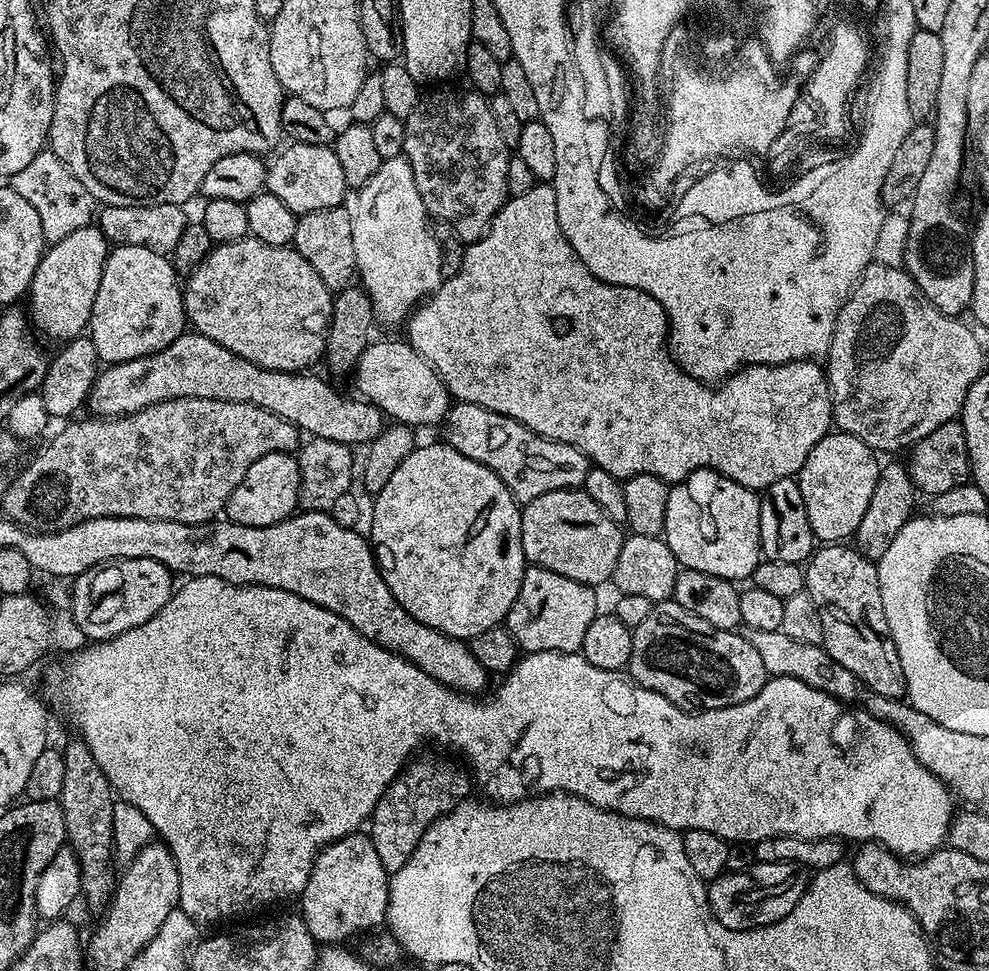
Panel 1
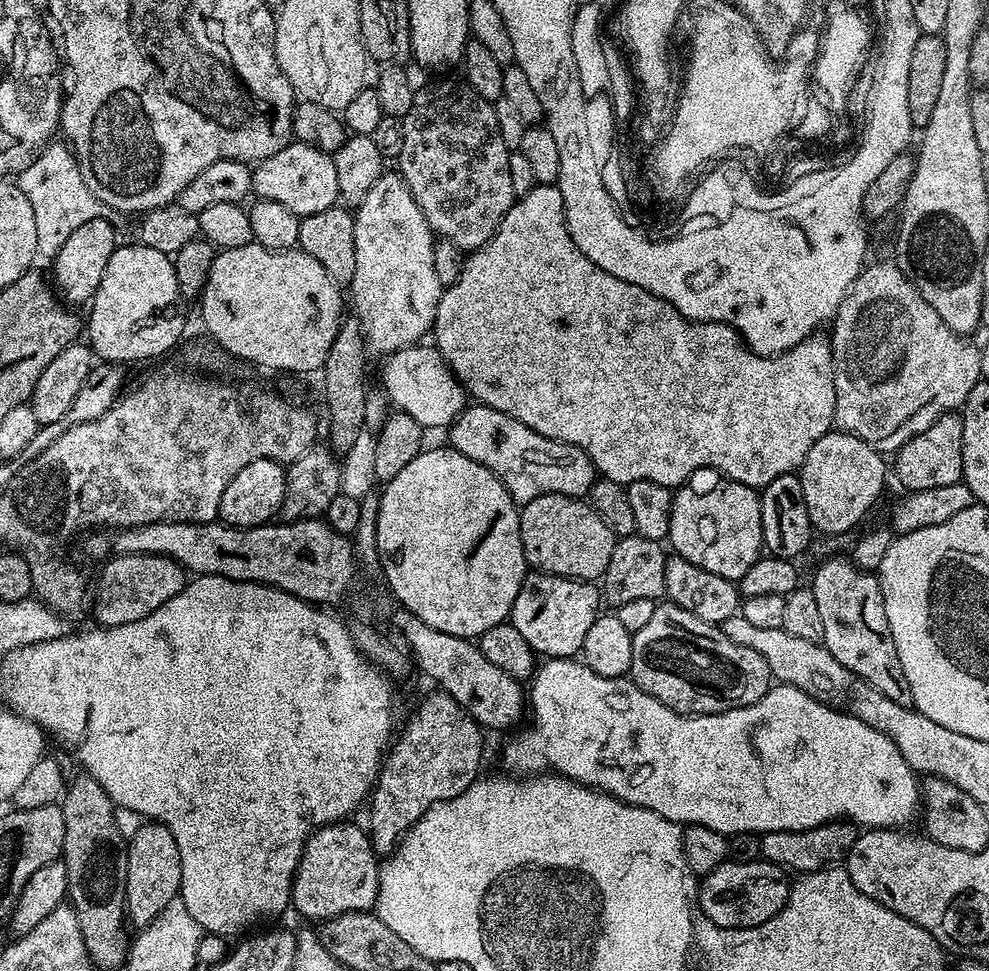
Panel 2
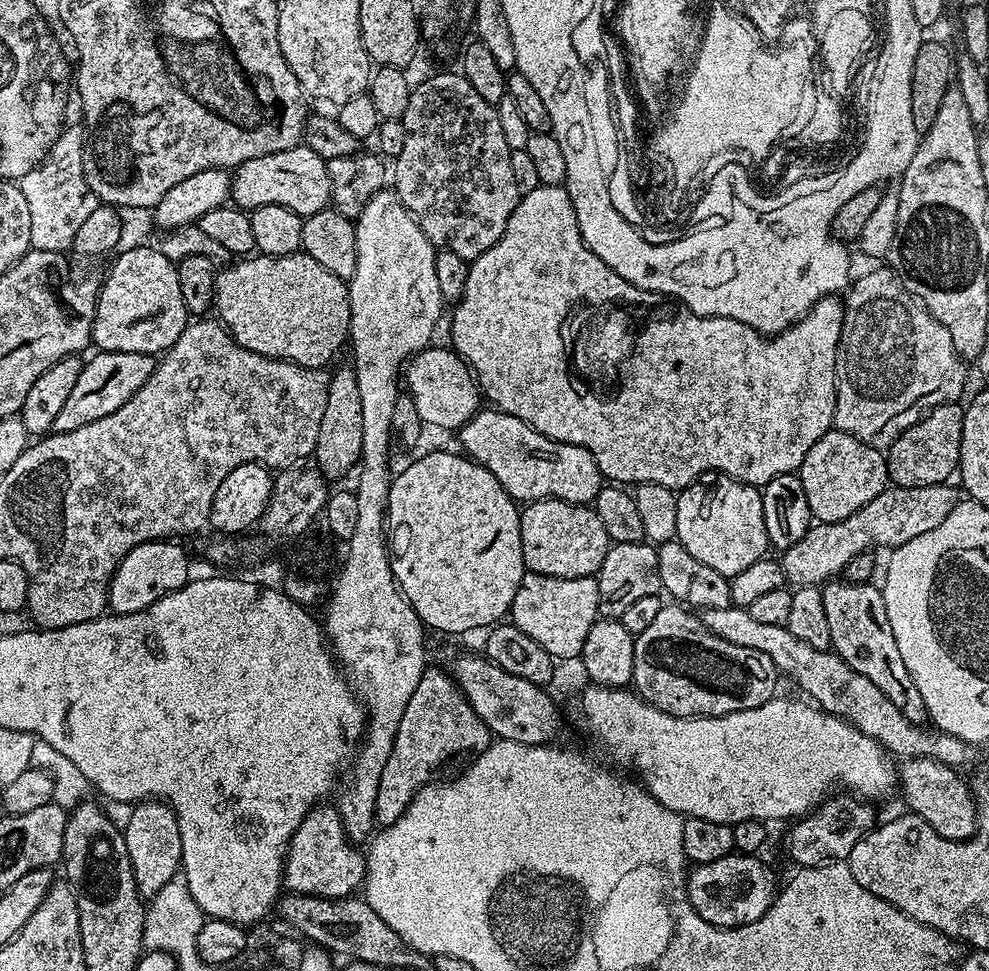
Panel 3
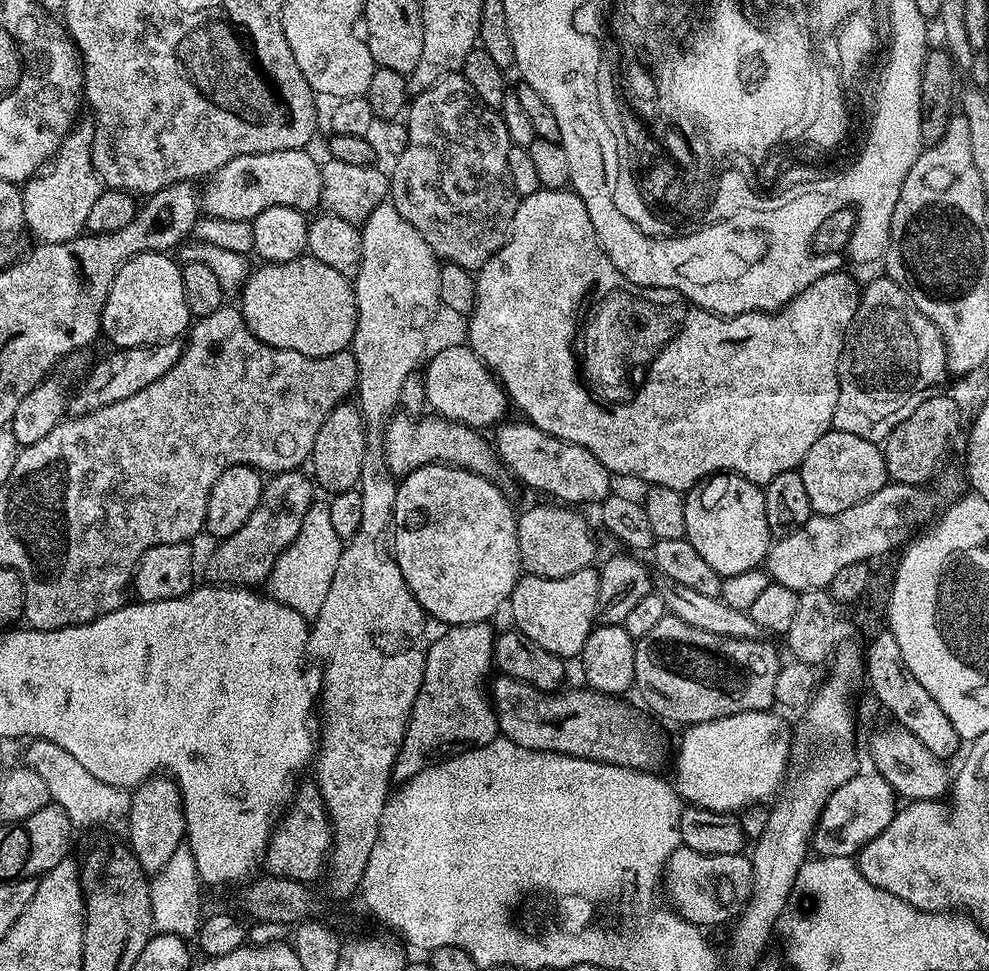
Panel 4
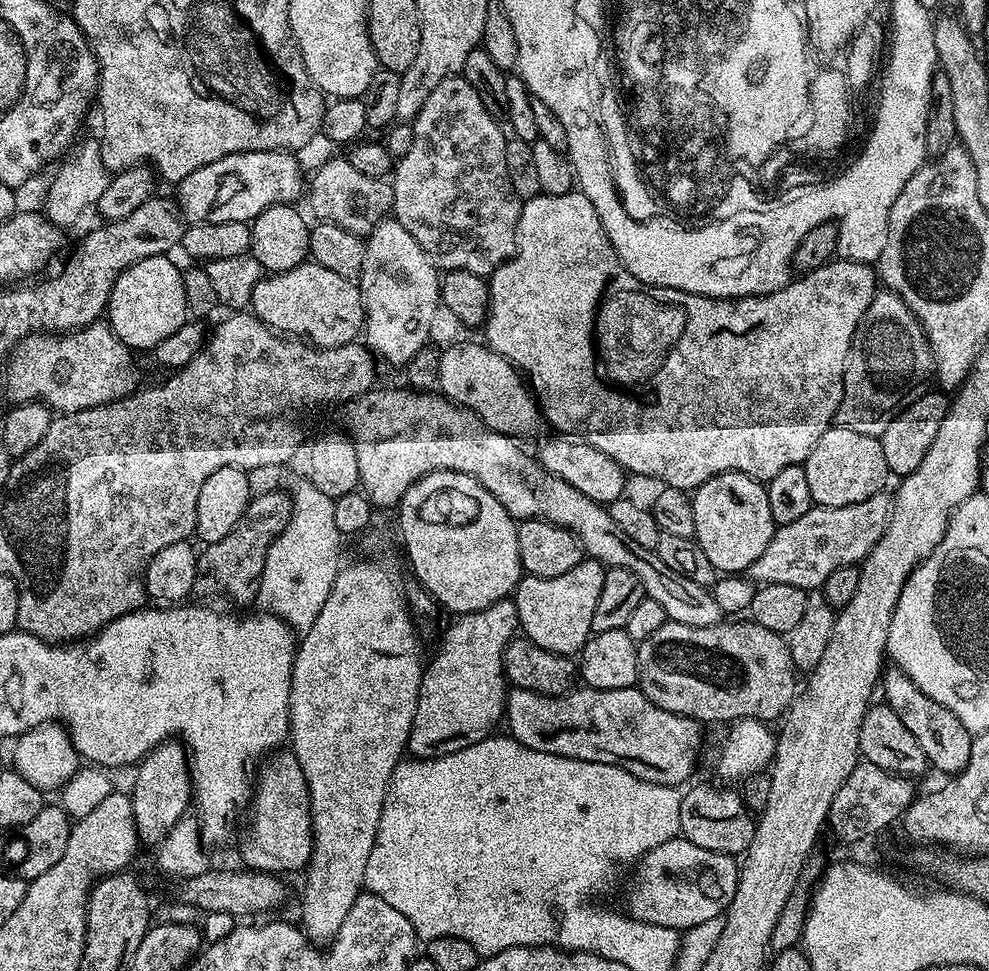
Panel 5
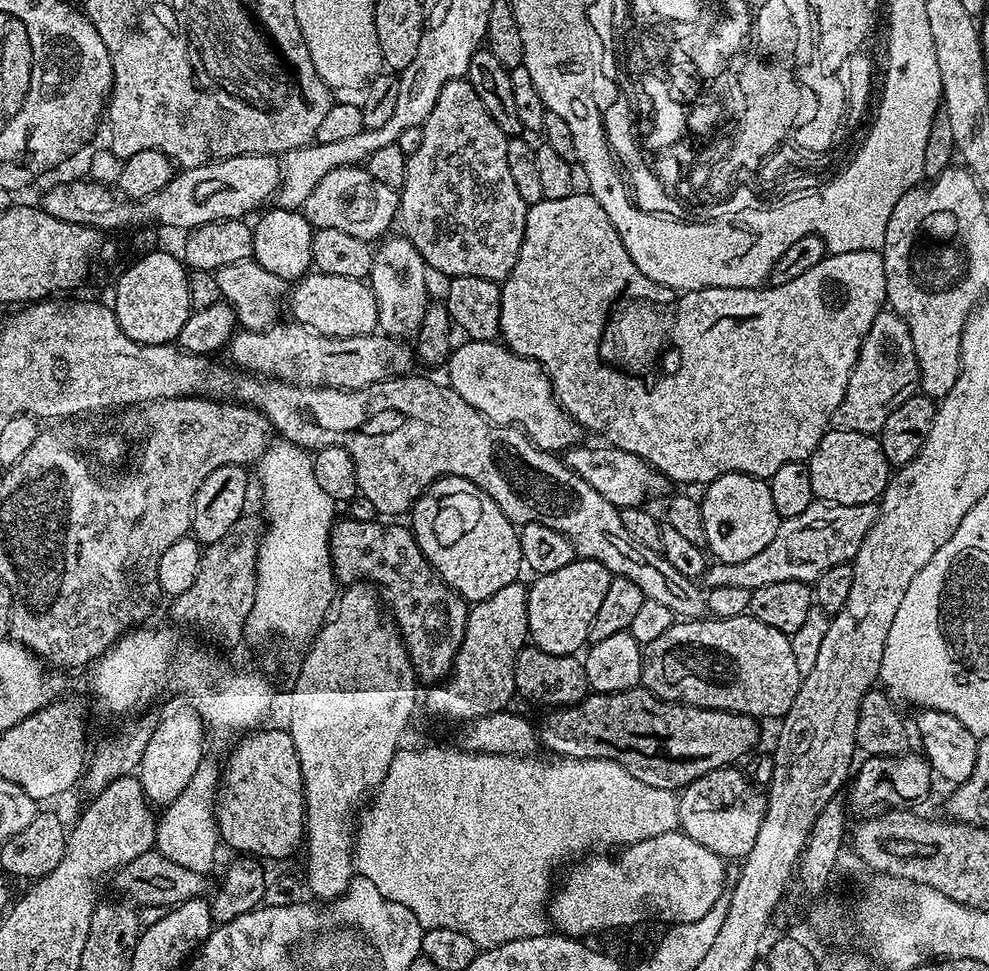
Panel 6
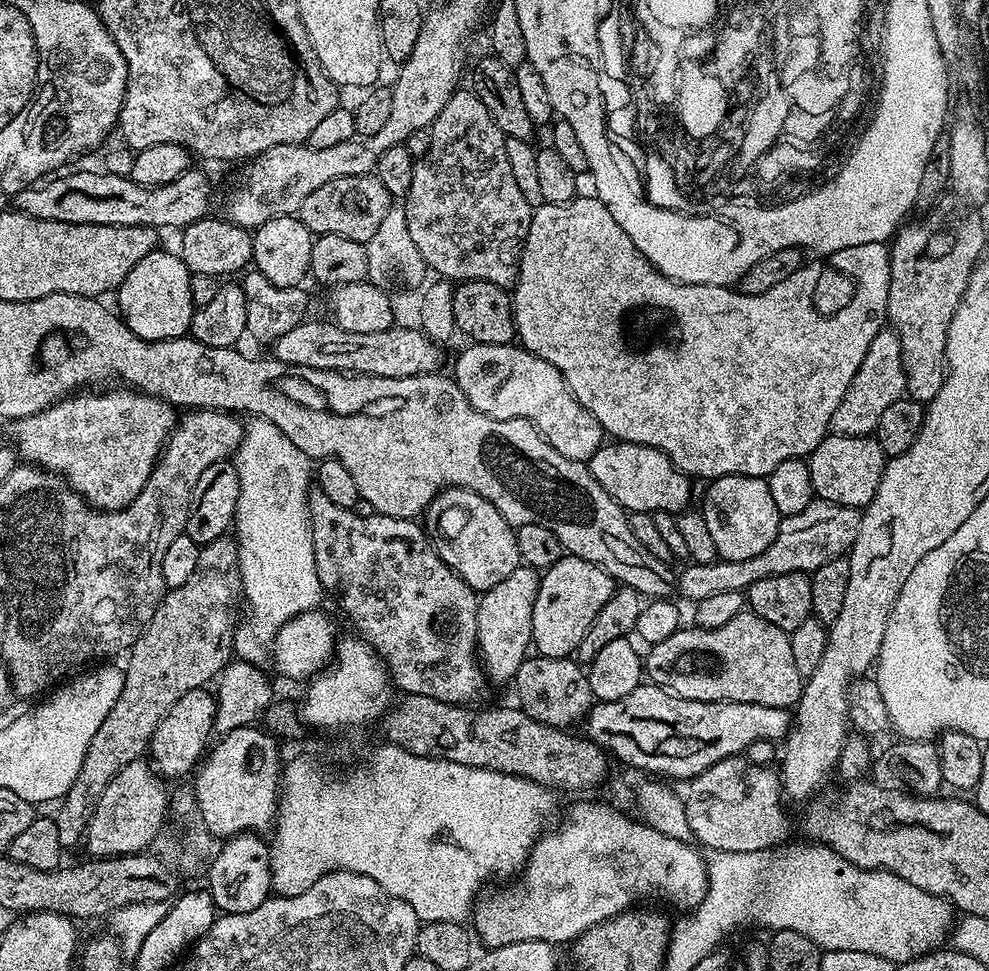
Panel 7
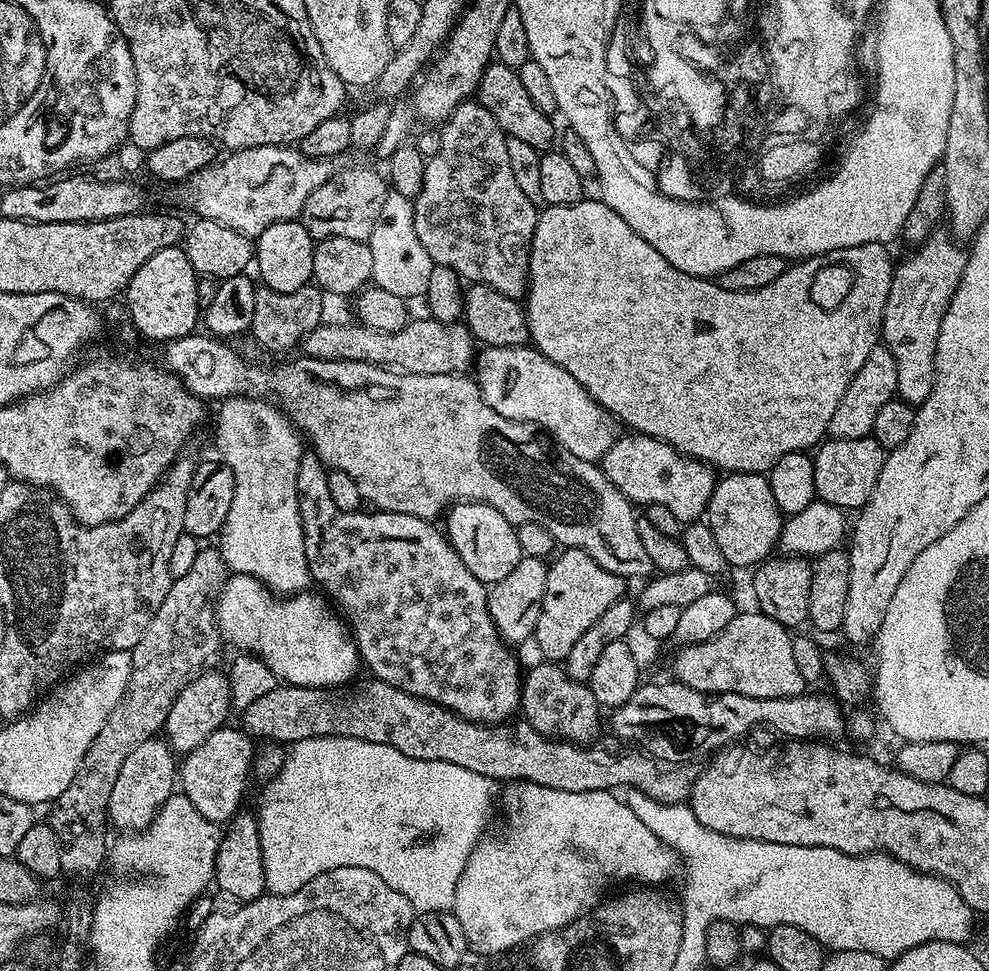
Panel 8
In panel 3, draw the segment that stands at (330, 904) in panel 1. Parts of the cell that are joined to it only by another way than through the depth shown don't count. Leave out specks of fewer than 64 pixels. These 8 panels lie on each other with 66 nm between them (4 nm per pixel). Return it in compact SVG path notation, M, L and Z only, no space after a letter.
M328 802L321 803L308 811L302 826L294 830L292 841L288 843L288 857L284 859L283 887L292 894L321 896L327 900L343 900L344 897L353 895L364 883L366 863L365 853L361 849L359 852L356 848L359 847L348 839L339 808Z

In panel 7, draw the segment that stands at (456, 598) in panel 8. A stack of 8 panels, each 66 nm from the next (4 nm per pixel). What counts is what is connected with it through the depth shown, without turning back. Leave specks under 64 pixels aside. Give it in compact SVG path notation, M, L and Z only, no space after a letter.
M312 490L308 493L308 517L312 526L312 541L314 542L314 562L318 566L318 578L322 582L325 593L334 595L340 599L340 604L344 607L344 612L352 616L356 623L355 631L363 639L372 645L373 650L380 655L384 665L388 668L388 674L392 677L392 683L397 689L401 688L401 693L409 696L425 696L426 698L438 698L438 702L447 704L459 704L461 706L471 705L471 700L476 700L484 692L486 677L484 669L480 663L480 657L476 651L476 606L478 603L478 594L470 585L436 553L436 545L422 529L416 525L415 519L403 520L393 516L381 516L379 514L372 517L359 517L353 509L334 506L326 494L318 490Z

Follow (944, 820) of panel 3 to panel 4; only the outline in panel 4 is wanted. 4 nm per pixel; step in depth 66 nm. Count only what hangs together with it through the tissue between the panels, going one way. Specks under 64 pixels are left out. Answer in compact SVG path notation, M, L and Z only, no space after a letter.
M891 727L874 733L868 744L874 772L886 778L897 797L905 801L940 800L947 797L950 792L950 768L949 772L947 768L949 765L930 754L930 750L926 750L926 746L922 746L922 742L918 742L918 738L914 738L914 734L910 734L905 728Z

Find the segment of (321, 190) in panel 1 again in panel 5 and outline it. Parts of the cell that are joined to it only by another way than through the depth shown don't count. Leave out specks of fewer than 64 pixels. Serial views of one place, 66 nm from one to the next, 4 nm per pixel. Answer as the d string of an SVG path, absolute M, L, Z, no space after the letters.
M262 150L235 152L210 166L202 166L175 185L174 199L188 224L242 222L256 220L262 210L275 204L292 204L306 192L306 172L300 169L291 151Z

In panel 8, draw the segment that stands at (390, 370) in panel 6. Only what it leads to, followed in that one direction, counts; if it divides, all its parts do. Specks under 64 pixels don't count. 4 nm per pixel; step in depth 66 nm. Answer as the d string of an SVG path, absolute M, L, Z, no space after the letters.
M431 318L413 319L402 330L379 332L365 328L359 322L328 324L322 322L305 338L302 352L319 360L361 360L414 374L464 374L473 367L478 352L477 341L462 322L443 324Z

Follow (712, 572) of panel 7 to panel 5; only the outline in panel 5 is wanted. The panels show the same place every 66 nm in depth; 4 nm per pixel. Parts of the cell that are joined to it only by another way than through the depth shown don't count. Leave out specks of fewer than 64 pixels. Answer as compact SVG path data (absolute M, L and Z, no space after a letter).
M887 491L866 498L866 502L854 502L854 506L838 506L837 508L821 508L813 506L798 522L790 522L777 527L772 536L770 546L758 554L758 558L750 565L747 575L757 585L782 582L785 586L798 586L805 590L823 589L826 578L834 574L842 566L859 565L868 557L868 552L879 542L886 530L888 520L892 516L894 500Z

